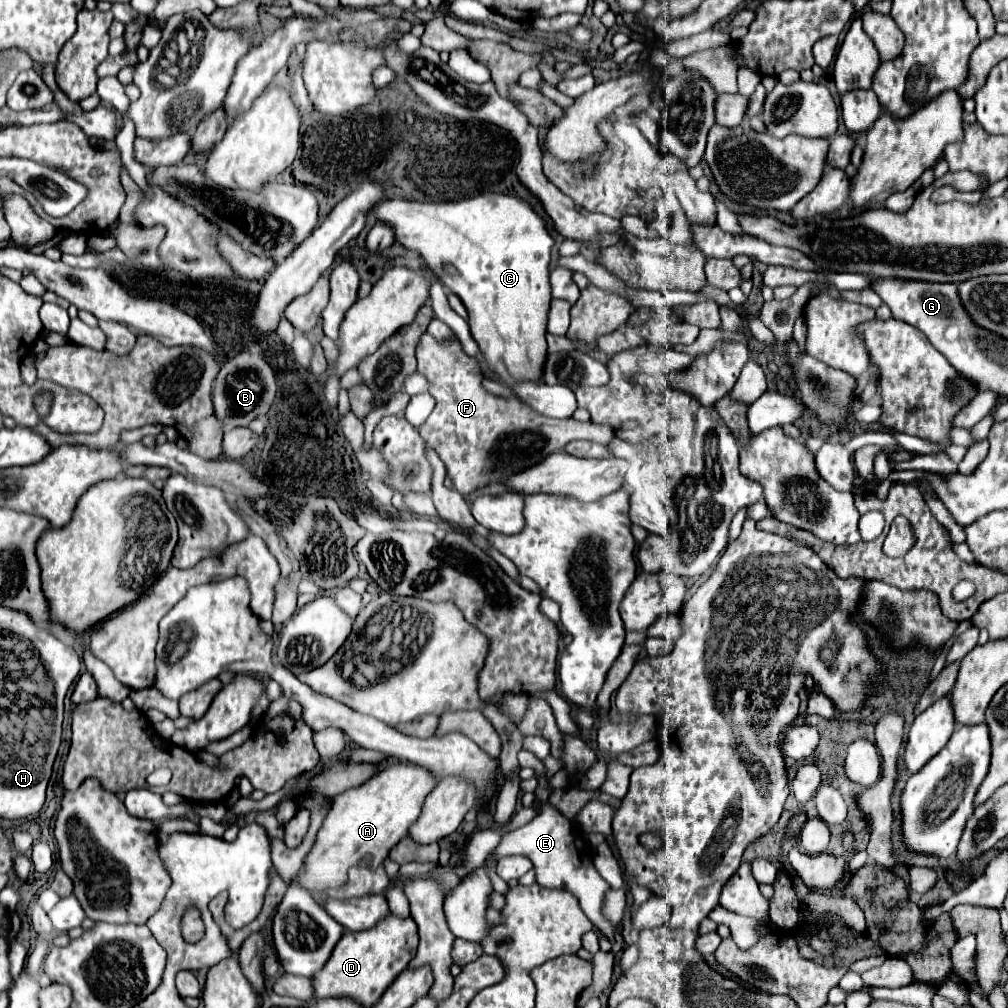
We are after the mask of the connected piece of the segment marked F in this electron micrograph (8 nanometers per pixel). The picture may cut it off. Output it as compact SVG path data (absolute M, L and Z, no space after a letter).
M424 333L416 347L416 359L418 373L428 379L428 393L436 399L432 415L418 431L436 449L448 469L448 477L464 497L488 483L498 483L502 477L540 463L550 453L564 451L566 443L574 439L608 445L616 437L610 425L582 423L574 417L544 417L518 397L498 397L484 391L482 369L474 357L464 353L456 335L438 341L430 333Z

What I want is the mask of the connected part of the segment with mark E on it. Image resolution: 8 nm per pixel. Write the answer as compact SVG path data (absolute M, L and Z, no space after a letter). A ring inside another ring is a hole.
M540 805L540 815L534 817L530 823L526 823L520 829L508 831L500 845L496 847L496 855L498 859L504 855L526 855L534 867L536 873L542 875L542 881L546 881L548 889L566 889L570 891L578 901L582 911L586 913L586 917L594 923L596 929L600 929L608 939L614 937L614 925L608 923L602 915L602 897L604 893L610 889L610 885L598 875L594 863L592 863L591 851L580 853L580 849L576 847L576 835L574 835L574 825L562 817L560 813L556 813L556 809L552 809L550 805ZM582 857L584 857L584 867L582 867Z

